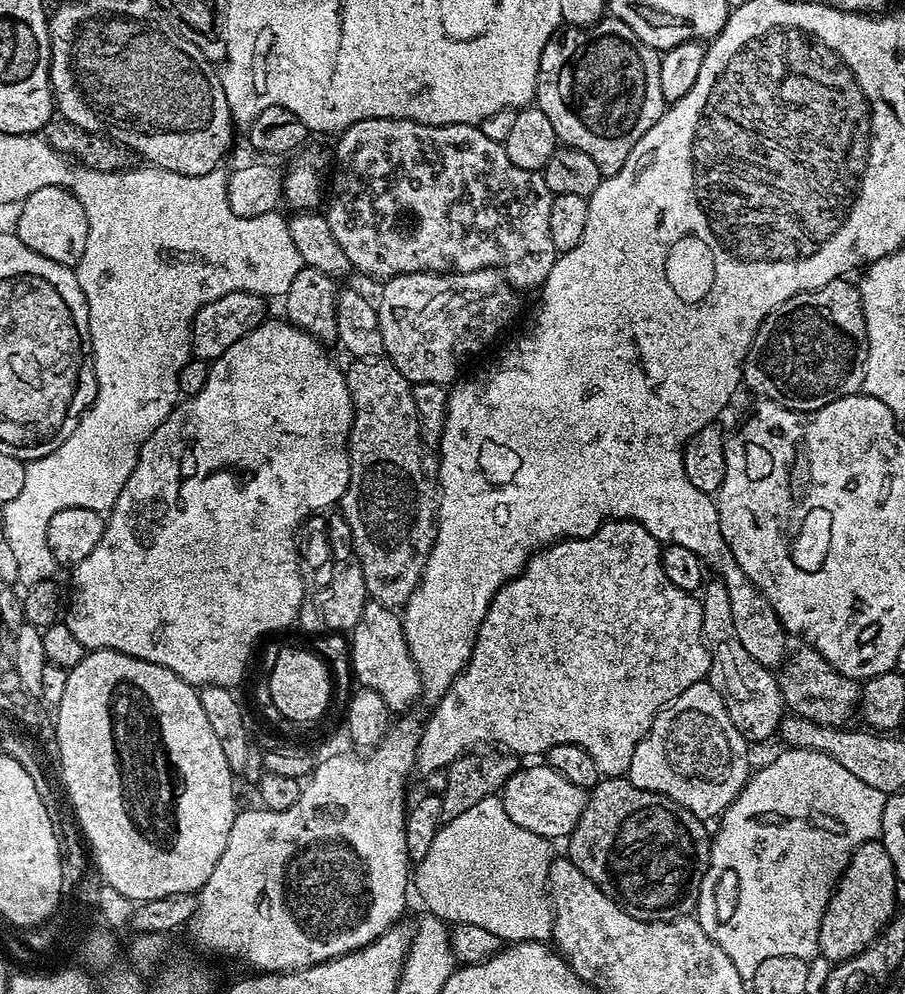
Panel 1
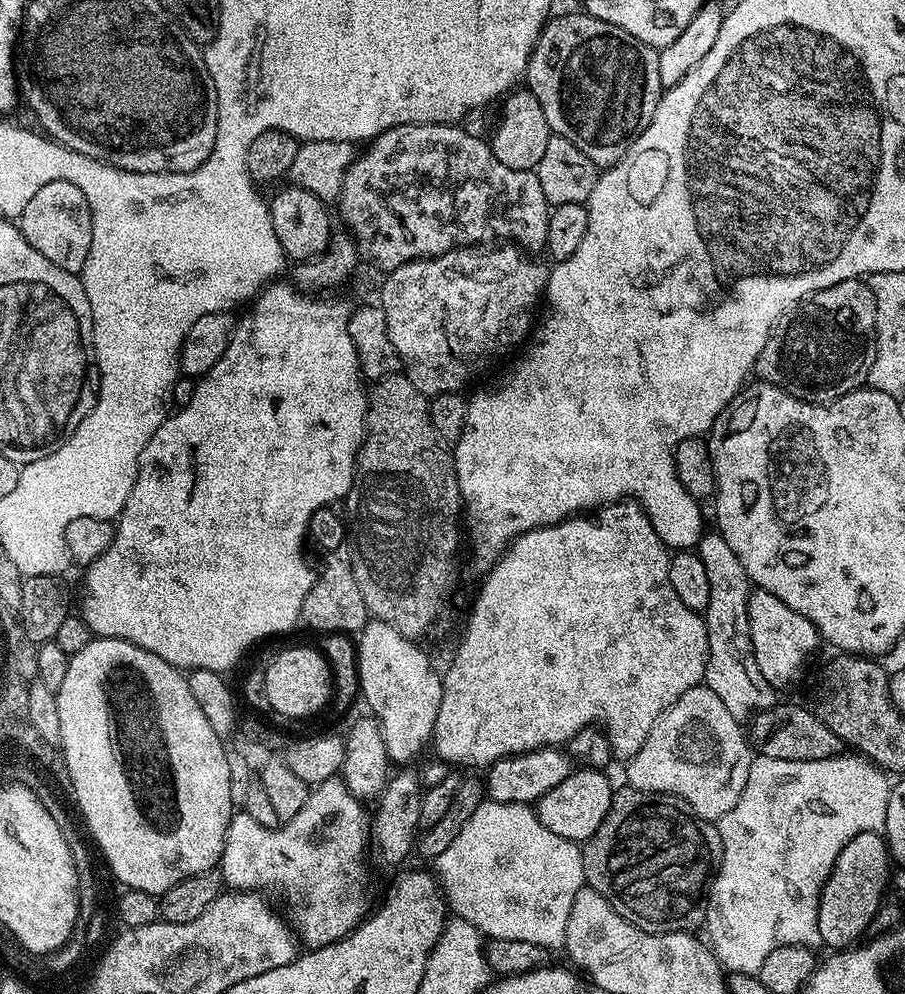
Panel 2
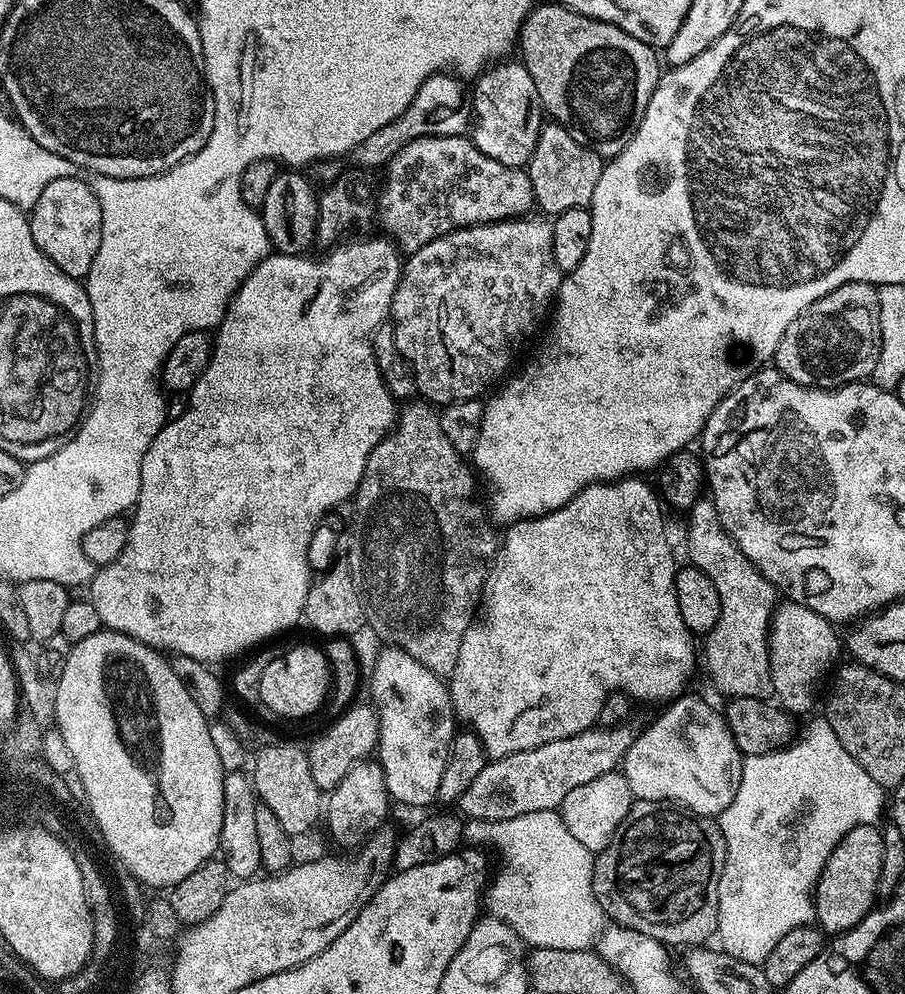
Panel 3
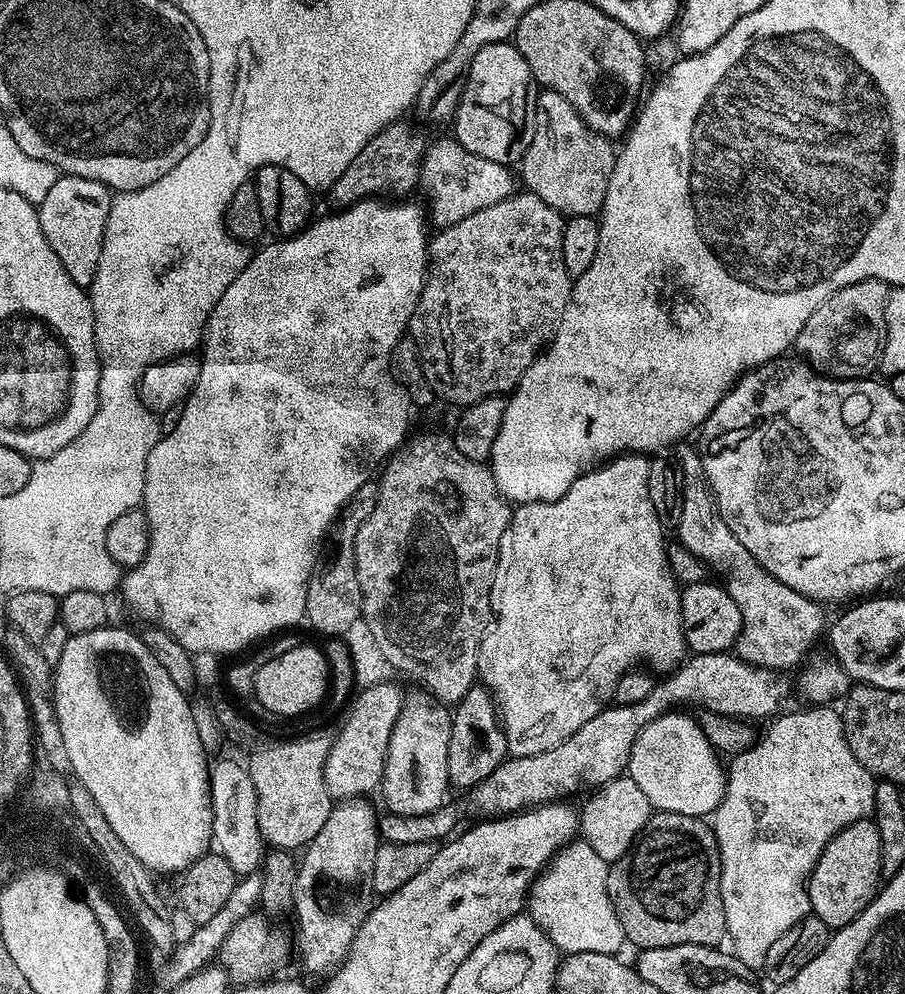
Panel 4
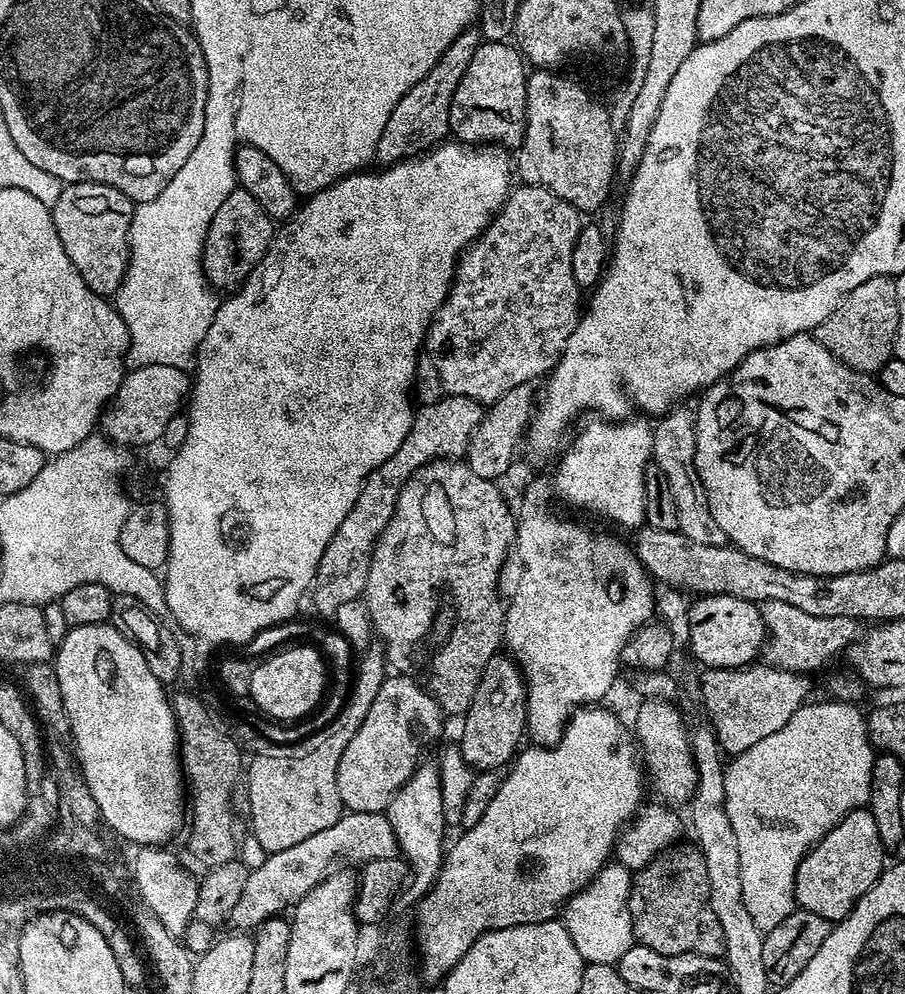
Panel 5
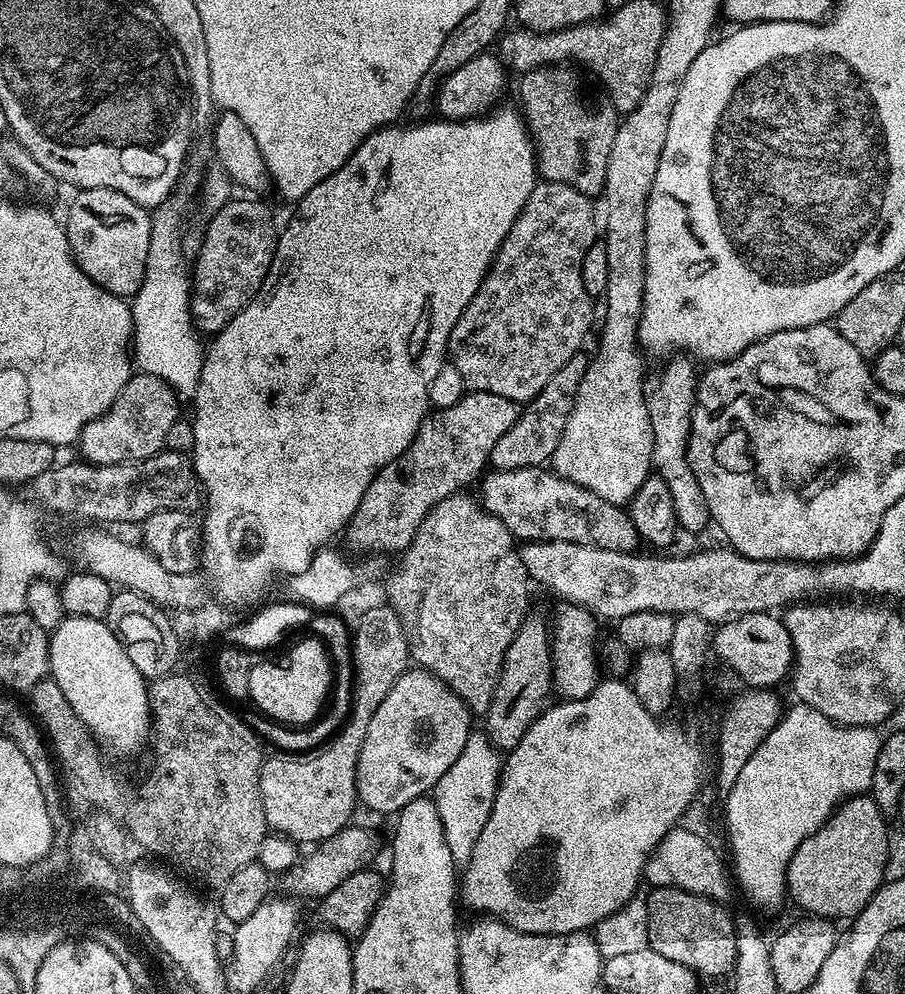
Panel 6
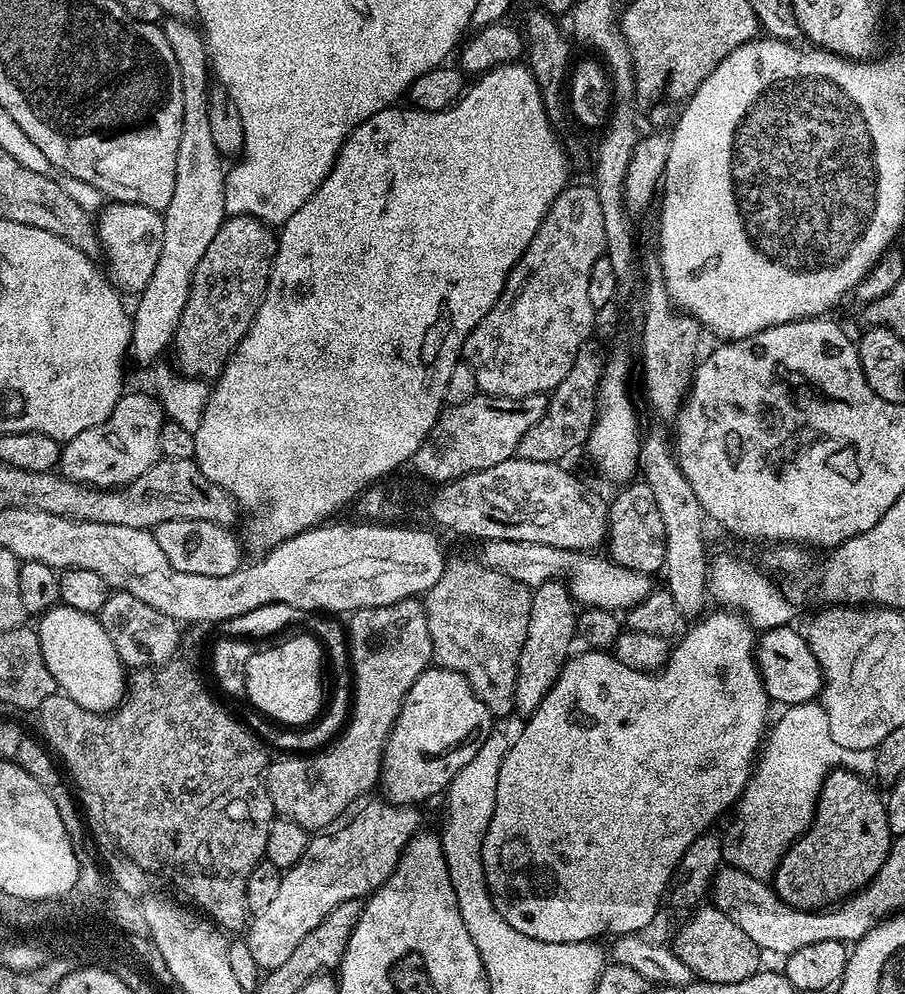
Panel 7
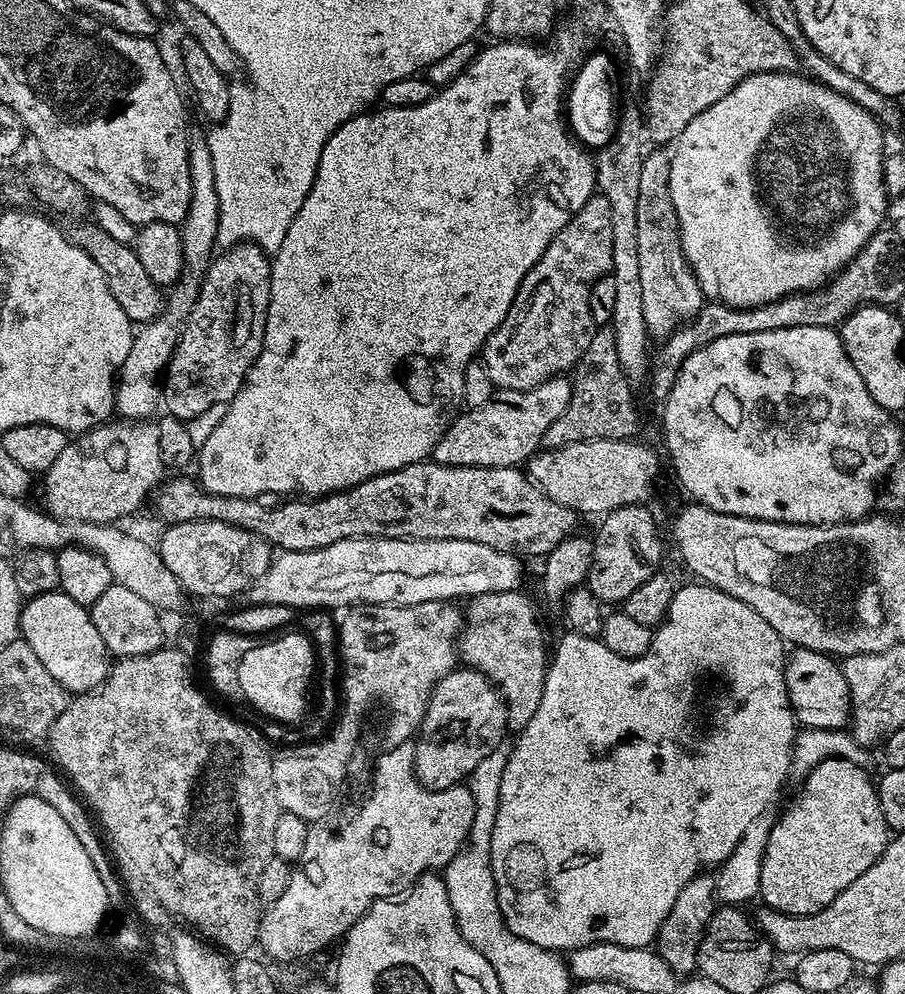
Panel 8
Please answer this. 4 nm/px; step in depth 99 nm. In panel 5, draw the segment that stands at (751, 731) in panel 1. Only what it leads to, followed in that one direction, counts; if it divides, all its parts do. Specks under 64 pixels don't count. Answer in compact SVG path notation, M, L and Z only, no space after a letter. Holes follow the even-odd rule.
M677 406L664 413L655 421L652 429L652 460L670 478L670 491L674 493L674 506L678 506L678 531L694 542L702 542L706 546L725 546L722 526L714 522L714 514L710 514L710 502L706 498L706 490L698 478L696 469L696 413L688 406ZM763 601L760 613L766 629L767 663L782 670L809 673L811 667L823 663L837 649L852 644L857 639L857 621L850 618L818 618L806 614L786 602Z

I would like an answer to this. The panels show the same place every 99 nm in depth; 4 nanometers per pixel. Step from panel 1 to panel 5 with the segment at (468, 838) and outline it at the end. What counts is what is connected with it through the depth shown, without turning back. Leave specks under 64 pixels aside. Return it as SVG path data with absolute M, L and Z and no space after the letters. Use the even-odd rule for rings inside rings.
M609 862L585 888L580 892L573 892L564 905L562 923L588 964L619 965L622 954L632 948L632 915L628 905L632 893L632 878L633 873L626 865Z

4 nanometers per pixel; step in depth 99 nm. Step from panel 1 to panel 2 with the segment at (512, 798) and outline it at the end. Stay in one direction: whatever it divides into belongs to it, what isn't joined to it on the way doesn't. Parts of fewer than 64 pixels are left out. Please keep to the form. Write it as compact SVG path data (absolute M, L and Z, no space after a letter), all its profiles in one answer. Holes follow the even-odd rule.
M581 767L579 770L572 770L564 781L559 782L558 786L554 786L535 802L536 816L542 822L542 826L546 826L546 830L554 830L558 838L577 842L589 840L594 830L602 826L602 818L606 818L612 805L614 784L604 775L603 771L595 768Z

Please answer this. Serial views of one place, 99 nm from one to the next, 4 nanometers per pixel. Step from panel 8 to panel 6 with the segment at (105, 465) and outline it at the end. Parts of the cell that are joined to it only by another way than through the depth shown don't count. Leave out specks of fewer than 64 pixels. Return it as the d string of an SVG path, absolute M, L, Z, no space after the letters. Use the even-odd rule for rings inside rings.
M145 372L133 374L104 414L97 420L90 421L80 432L78 449L80 448L81 454L84 455L81 457L89 464L128 464L132 460L150 458L155 452L164 448L166 433L170 430L170 426L174 426L174 422L181 419L179 403L181 404L181 401L176 391L162 378Z

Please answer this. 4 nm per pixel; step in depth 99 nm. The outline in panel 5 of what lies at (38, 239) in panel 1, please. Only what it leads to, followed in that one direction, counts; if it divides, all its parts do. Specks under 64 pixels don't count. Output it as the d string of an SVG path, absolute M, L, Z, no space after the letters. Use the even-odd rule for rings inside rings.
M94 182L64 184L61 189L55 193L50 207L62 250L66 250L66 258L74 262L74 270L82 274L82 282L86 282L90 290L102 297L111 297L128 269L128 231L134 211L133 201L110 186Z

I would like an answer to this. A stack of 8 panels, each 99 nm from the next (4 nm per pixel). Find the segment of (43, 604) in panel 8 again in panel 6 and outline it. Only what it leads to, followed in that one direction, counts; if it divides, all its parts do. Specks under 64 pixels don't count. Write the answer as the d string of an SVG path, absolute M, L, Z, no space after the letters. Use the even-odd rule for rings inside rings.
M65 615L61 624L50 633L50 676L55 680L58 690L66 694L66 702L78 714L78 718L88 727L101 749L113 752L116 756L132 756L145 751L152 730L152 713L148 710L149 681L130 662L124 644L104 620Z

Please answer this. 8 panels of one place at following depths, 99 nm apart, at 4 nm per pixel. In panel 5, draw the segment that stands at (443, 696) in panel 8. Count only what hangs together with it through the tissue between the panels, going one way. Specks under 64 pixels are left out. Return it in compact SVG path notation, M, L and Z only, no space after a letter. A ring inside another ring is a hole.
M399 674L385 675L378 690L378 698L374 698L374 706L370 706L370 714L362 718L358 734L350 738L350 743L346 745L346 750L342 750L342 758L338 762L338 798L342 798L345 809L350 812L384 812L394 794L398 794L400 787L420 767L420 755L424 748L430 747L439 738L444 720L446 721L446 716L440 711L439 702L419 680Z

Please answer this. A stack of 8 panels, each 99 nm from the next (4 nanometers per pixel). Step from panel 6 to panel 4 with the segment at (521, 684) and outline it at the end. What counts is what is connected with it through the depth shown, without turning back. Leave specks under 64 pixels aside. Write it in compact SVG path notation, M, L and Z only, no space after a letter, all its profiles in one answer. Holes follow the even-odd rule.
M474 686L460 699L460 703L455 705L452 712L452 729L448 747L448 783L453 789L471 790L490 777L507 756L506 734L500 724L492 693L483 686Z

